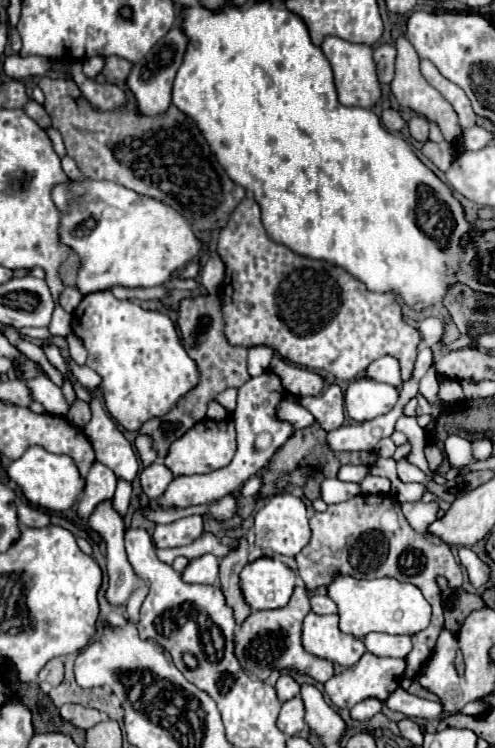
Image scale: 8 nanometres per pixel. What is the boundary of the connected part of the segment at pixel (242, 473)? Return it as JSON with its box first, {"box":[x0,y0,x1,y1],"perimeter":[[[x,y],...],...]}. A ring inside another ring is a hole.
{"box":[157,373,293,507],"perimeter":[[[263,373],[259,377],[251,377],[245,385],[239,387],[237,409],[233,413],[233,421],[237,427],[237,453],[233,461],[225,469],[217,469],[207,475],[193,475],[193,477],[177,477],[167,487],[165,495],[157,501],[163,507],[191,507],[191,505],[205,505],[215,499],[221,499],[229,493],[235,493],[249,477],[257,475],[275,451],[293,435],[293,425],[289,421],[281,421],[277,417],[277,405],[285,399],[285,389],[281,379],[275,373]]]}

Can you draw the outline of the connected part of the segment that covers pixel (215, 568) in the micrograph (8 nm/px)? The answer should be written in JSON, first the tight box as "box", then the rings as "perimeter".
{"box":[181,555,219,583],"perimeter":[[[215,555],[193,559],[181,573],[181,578],[186,583],[219,583],[219,559]]]}

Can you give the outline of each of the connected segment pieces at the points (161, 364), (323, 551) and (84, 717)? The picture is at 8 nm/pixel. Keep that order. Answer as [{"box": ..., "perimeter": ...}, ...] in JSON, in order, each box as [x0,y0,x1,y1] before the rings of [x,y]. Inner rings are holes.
[{"box":[73,289,199,433],"perimeter":[[[109,289],[85,295],[75,313],[73,333],[87,349],[85,365],[101,377],[105,407],[127,431],[137,433],[145,421],[167,415],[179,397],[199,383],[199,369],[187,355],[171,317],[121,301]]]},{"box":[295,495,463,677],"perimeter":[[[357,495],[343,503],[327,505],[327,511],[315,511],[309,519],[311,525],[311,541],[303,551],[295,557],[299,577],[303,579],[307,589],[325,587],[325,581],[333,577],[333,573],[349,573],[357,579],[379,579],[393,577],[401,583],[411,583],[421,589],[423,597],[431,603],[433,615],[427,629],[411,635],[413,649],[405,657],[407,669],[405,677],[413,677],[419,667],[429,659],[435,641],[443,629],[443,605],[441,605],[441,587],[437,585],[437,577],[445,577],[451,589],[461,587],[463,573],[459,563],[455,561],[449,545],[433,545],[423,535],[419,535],[401,513],[401,505],[393,501],[391,495]]]},{"box":[59,703,107,729],"perimeter":[[[65,703],[59,711],[61,711],[63,719],[71,721],[75,727],[81,727],[81,729],[89,729],[89,727],[107,719],[107,715],[103,711],[87,709],[87,707],[81,707],[77,703]]]}]

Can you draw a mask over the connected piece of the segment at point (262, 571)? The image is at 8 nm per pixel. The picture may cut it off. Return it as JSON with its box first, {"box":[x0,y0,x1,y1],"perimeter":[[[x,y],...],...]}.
{"box":[241,557,297,609],"perimeter":[[[259,557],[241,571],[241,587],[251,609],[279,609],[291,599],[297,573],[279,557]]]}

